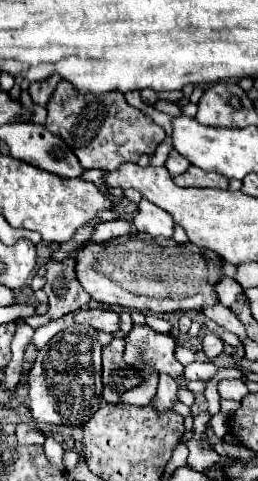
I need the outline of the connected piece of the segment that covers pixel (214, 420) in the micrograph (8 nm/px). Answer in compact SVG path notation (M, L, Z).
M217 413L217 415L213 415L211 417L211 429L213 429L213 433L215 433L215 437L223 437L225 435L225 431L227 431L227 417L223 415L223 413Z

